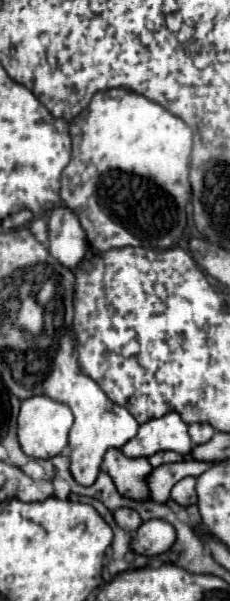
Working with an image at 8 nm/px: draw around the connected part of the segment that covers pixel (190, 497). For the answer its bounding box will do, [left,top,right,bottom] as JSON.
[172,477,196,507]

